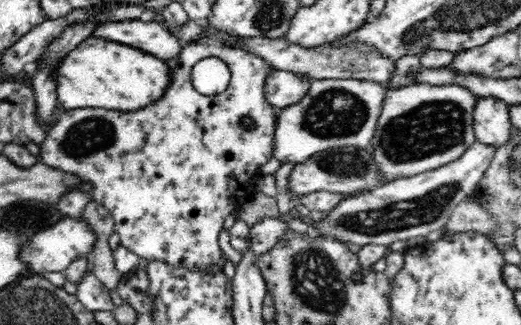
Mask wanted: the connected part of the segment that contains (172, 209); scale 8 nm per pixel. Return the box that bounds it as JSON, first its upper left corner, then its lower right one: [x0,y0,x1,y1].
[37,25,277,278]

